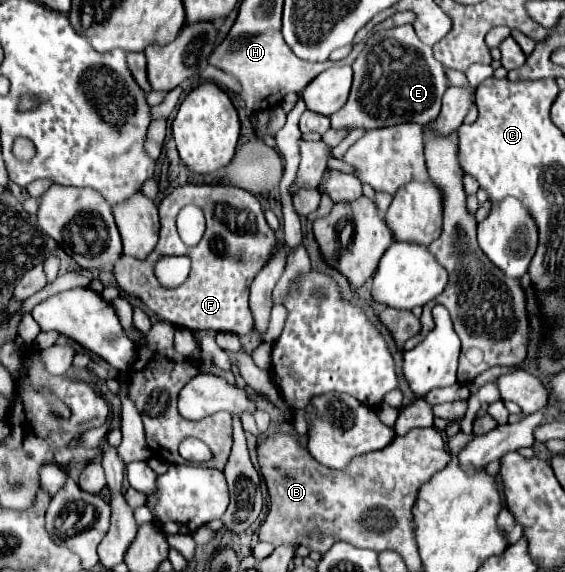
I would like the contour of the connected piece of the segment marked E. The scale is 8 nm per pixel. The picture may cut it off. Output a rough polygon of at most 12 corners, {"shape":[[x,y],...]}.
{"shape":[[409,24],[373,32],[331,128],[425,126],[449,88]]}

